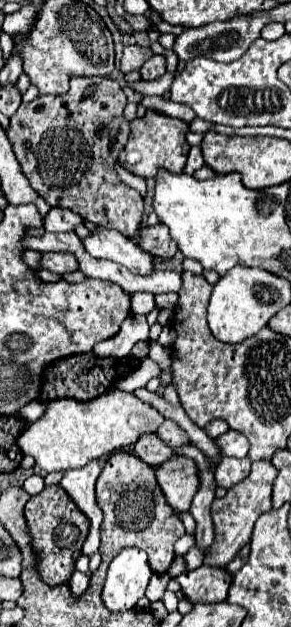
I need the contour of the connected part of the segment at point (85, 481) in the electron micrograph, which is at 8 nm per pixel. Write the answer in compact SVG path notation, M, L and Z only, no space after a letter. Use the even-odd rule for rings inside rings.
M97 460L87 462L83 468L67 470L61 486L71 496L71 500L77 504L77 508L91 520L91 530L83 546L85 556L93 556L99 550L99 526L103 520L103 514L95 502L95 480L101 474L101 466Z

